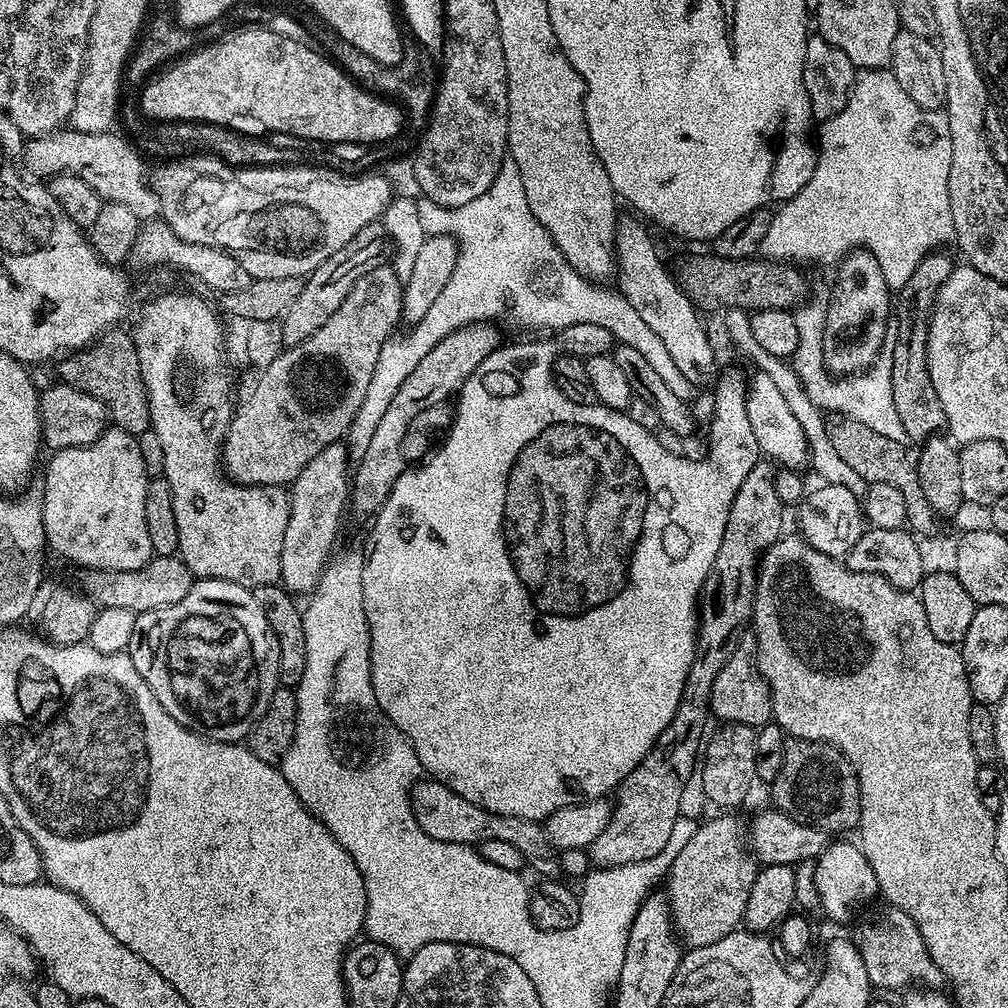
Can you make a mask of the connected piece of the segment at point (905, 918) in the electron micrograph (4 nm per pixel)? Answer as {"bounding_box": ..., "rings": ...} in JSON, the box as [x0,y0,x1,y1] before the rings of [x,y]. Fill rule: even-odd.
{"bounding_box":[850,906,941,990],"rings":[[[884,906],[881,912],[870,913],[850,933],[850,939],[855,944],[858,954],[862,954],[862,963],[866,965],[866,974],[873,989],[904,990],[909,986],[936,986],[941,983],[938,966],[934,966],[926,950],[926,942],[922,942],[922,934],[918,934],[918,926],[914,926],[914,918],[910,918],[910,914],[902,910]]]}

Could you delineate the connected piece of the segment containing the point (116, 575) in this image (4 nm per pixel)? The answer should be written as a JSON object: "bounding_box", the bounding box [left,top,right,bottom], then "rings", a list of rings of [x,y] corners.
{"bounding_box":[78,555,194,614],"rings":[[[153,555],[138,570],[125,572],[106,572],[102,568],[90,568],[83,573],[84,577],[78,585],[79,591],[101,609],[124,609],[137,614],[150,610],[162,610],[166,606],[174,606],[174,602],[182,602],[186,594],[190,594],[194,577],[191,570],[180,561],[179,555]]]}

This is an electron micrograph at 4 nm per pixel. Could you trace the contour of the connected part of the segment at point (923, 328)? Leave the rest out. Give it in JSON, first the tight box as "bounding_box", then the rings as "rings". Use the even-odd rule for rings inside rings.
{"bounding_box":[891,250,954,446],"rings":[[[944,250],[929,251],[927,256],[914,266],[914,274],[906,281],[894,296],[894,344],[892,345],[893,370],[891,381],[894,390],[894,405],[902,418],[903,429],[909,434],[911,443],[920,446],[925,440],[943,433],[946,428],[946,414],[942,410],[942,401],[938,399],[938,390],[930,382],[928,369],[928,323],[932,317],[932,308],[936,296],[942,290],[946,278],[950,278],[954,261]]]}

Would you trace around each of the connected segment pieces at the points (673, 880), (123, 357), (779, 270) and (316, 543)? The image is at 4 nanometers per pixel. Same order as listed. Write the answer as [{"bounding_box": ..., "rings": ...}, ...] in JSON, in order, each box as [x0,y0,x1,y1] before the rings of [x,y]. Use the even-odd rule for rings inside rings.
[{"bounding_box":[666,814,758,949],"rings":[[[736,814],[716,815],[720,816],[706,821],[689,840],[683,841],[682,854],[674,858],[666,877],[672,923],[689,949],[710,946],[741,927],[750,886],[754,886],[758,871],[758,861],[746,847],[745,821],[743,824],[732,816]]]},{"bounding_box":[59,330,152,437],"rings":[[[109,330],[87,348],[73,352],[61,359],[59,379],[102,402],[108,407],[108,415],[115,427],[126,430],[134,437],[152,427],[148,391],[142,378],[142,366],[138,362],[138,350],[127,331]]]},{"bounding_box":[678,254,809,314],"rings":[[[715,254],[692,256],[678,271],[681,290],[689,296],[697,309],[734,308],[749,314],[764,310],[796,310],[809,299],[808,284],[799,267],[788,262],[767,258],[731,260]]]},{"bounding_box":[279,443,350,594],"rings":[[[343,443],[326,446],[326,450],[312,458],[306,470],[302,470],[290,485],[290,522],[286,522],[286,538],[282,538],[279,583],[293,594],[311,593],[329,563],[328,551],[336,544],[340,519],[350,498],[348,456],[349,449]]]}]

